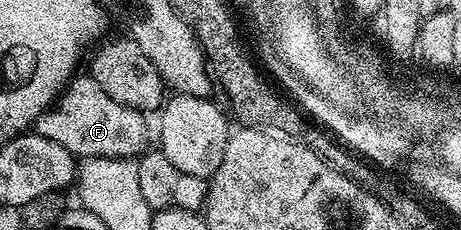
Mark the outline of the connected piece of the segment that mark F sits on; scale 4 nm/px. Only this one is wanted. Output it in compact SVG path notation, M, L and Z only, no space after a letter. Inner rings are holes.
M88 75L74 76L65 87L65 92L49 106L45 112L40 113L35 122L35 132L43 135L43 139L51 139L59 143L59 147L67 147L67 151L74 157L131 157L140 158L141 154L150 148L149 125L146 114L135 111L123 103L115 103L99 83Z

